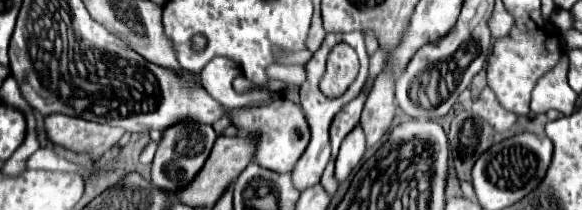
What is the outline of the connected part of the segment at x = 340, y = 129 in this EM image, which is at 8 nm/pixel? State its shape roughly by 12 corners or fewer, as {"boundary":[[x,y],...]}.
{"boundary":[[367,93],[349,101],[331,123],[331,157],[357,125]]}

